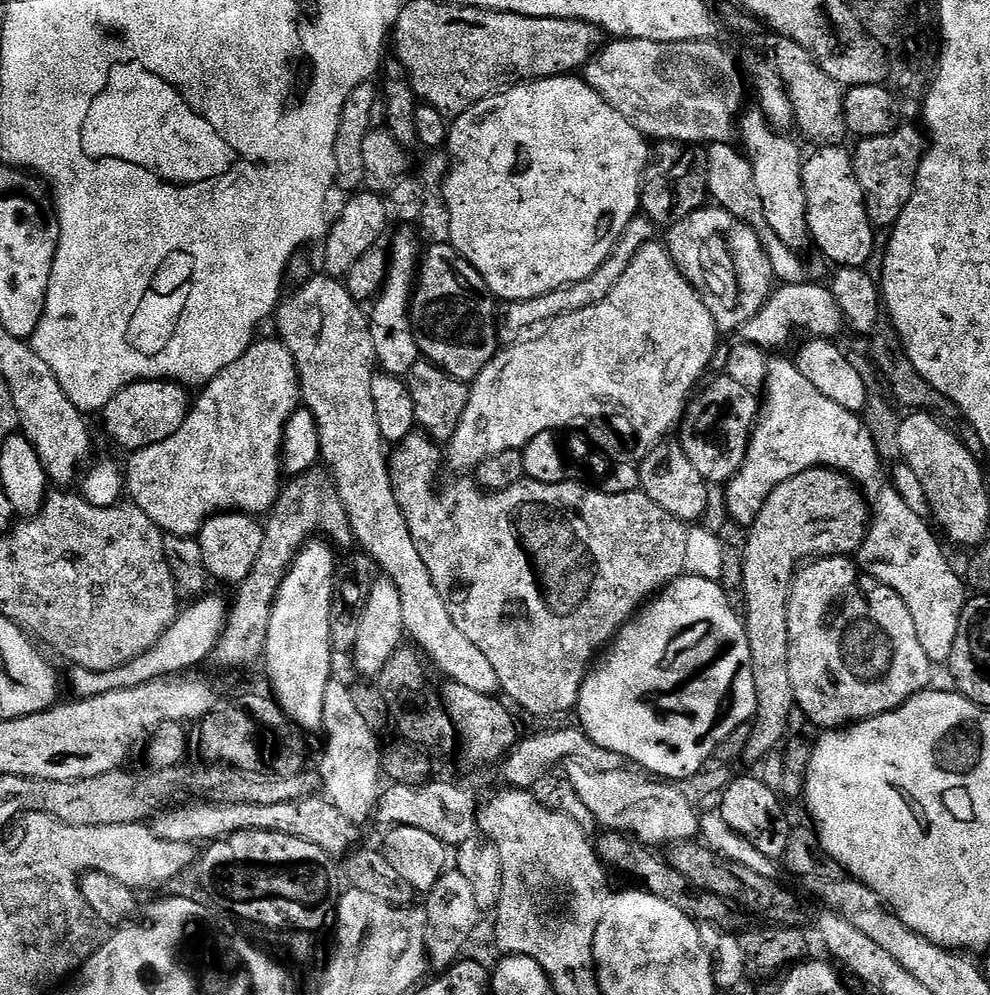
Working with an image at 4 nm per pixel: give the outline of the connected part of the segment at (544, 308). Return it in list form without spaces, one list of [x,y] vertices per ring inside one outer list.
[[[638,214],[629,222],[626,230],[622,230],[614,250],[608,255],[606,262],[602,262],[602,266],[598,266],[598,270],[594,270],[594,274],[590,274],[590,278],[577,284],[567,284],[564,288],[554,290],[545,296],[505,303],[498,312],[498,331],[501,341],[515,341],[527,333],[524,332],[527,328],[537,327],[536,329],[539,329],[541,326],[551,324],[558,316],[586,310],[586,306],[594,306],[598,302],[602,302],[602,298],[606,298],[606,294],[610,294],[610,290],[614,290],[618,278],[622,278],[622,274],[626,274],[626,266],[630,266],[630,262],[634,262],[638,250],[642,250],[642,246],[653,243],[655,236],[652,235],[657,235],[657,232],[656,225],[647,216]]]

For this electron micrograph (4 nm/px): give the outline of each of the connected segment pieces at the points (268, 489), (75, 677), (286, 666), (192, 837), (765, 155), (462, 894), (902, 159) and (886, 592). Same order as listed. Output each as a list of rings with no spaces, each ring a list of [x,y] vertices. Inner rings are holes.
[[[257,339],[238,362],[226,366],[209,384],[203,385],[201,392],[204,393],[197,400],[195,397],[178,434],[170,434],[166,442],[131,453],[129,460],[132,461],[128,468],[126,466],[127,495],[131,503],[159,526],[161,532],[170,536],[195,537],[212,516],[242,512],[259,517],[271,512],[275,506],[282,487],[280,450],[284,446],[284,427],[290,414],[301,407],[302,397],[292,355],[279,339],[271,339]]]
[[[204,594],[195,602],[183,609],[166,630],[159,642],[146,654],[134,658],[126,666],[118,666],[114,670],[86,670],[75,666],[69,667],[68,684],[72,687],[71,695],[77,700],[98,698],[98,694],[110,694],[110,690],[126,690],[137,688],[151,680],[163,680],[165,676],[178,676],[189,670],[196,670],[204,659],[211,657],[216,651],[216,643],[224,633],[224,625],[228,623],[230,611],[229,601],[220,596]]]
[[[312,538],[305,543],[284,575],[276,601],[272,603],[270,626],[266,630],[262,660],[268,663],[271,695],[284,715],[301,730],[323,729],[322,701],[326,698],[328,681],[334,676],[330,610],[338,556],[332,551],[333,545],[324,538]]]
[[[320,794],[307,796],[294,802],[274,802],[274,806],[201,802],[193,808],[176,807],[169,807],[155,817],[154,830],[158,838],[196,846],[199,845],[199,840],[215,842],[223,840],[225,836],[232,836],[235,832],[277,832],[283,836],[293,836],[302,838],[306,842],[314,842],[318,850],[326,850],[326,854],[333,858],[347,857],[361,843],[361,825],[346,818],[346,814],[338,810],[338,806],[334,806]]]
[[[745,111],[738,120],[738,136],[744,139],[743,151],[752,164],[753,182],[759,200],[759,209],[764,213],[765,222],[770,230],[778,236],[785,246],[800,250],[809,243],[808,211],[806,210],[806,194],[804,183],[800,177],[802,171],[802,155],[795,144],[770,127],[761,111]]]
[[[459,870],[444,872],[442,878],[438,878],[436,885],[426,894],[426,900],[428,900],[428,904],[426,903],[428,917],[426,918],[424,949],[428,952],[428,963],[433,969],[447,970],[461,959],[462,953],[460,951],[467,946],[468,939],[475,934],[476,927],[479,926],[480,919],[482,919],[482,913],[474,899],[474,893],[470,891],[470,882]]]
[[[901,123],[890,134],[865,136],[856,152],[851,153],[854,174],[866,202],[866,214],[873,229],[890,230],[902,218],[902,210],[910,202],[916,186],[916,175],[926,151],[926,136],[919,127]]]
[[[846,556],[817,558],[805,563],[797,571],[792,582],[792,590],[788,593],[788,641],[790,642],[790,686],[794,686],[796,707],[809,725],[817,724],[818,727],[824,728],[820,730],[836,730],[841,726],[851,726],[861,720],[868,720],[872,716],[892,712],[898,706],[905,704],[911,696],[916,696],[931,685],[928,683],[932,680],[934,665],[926,650],[922,650],[922,642],[918,642],[918,630],[914,630],[914,618],[906,602],[902,602],[902,598],[898,598],[898,594],[894,594],[894,590],[890,590],[888,585],[877,584],[871,576],[864,575]]]

